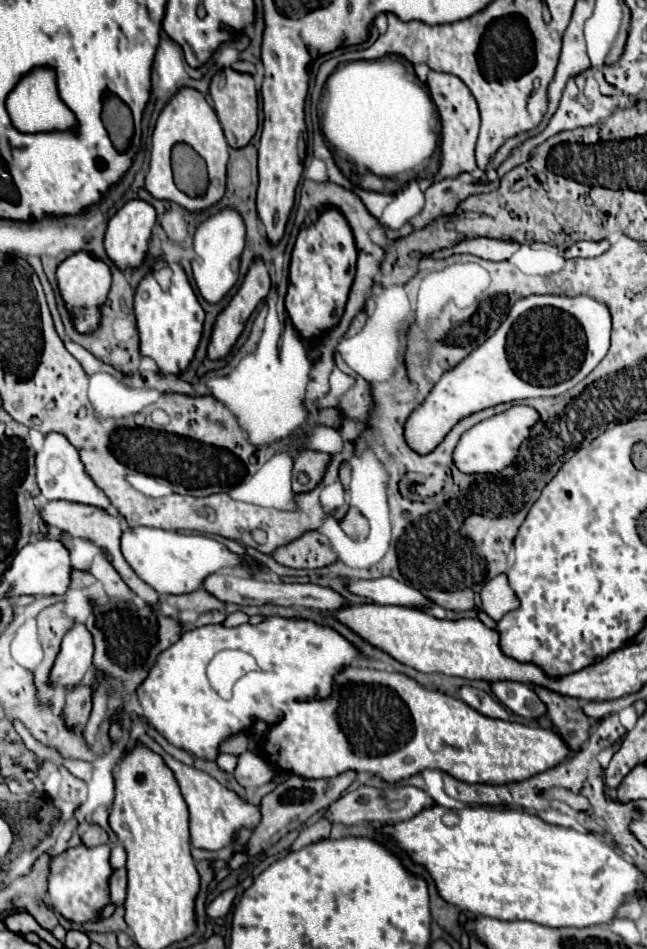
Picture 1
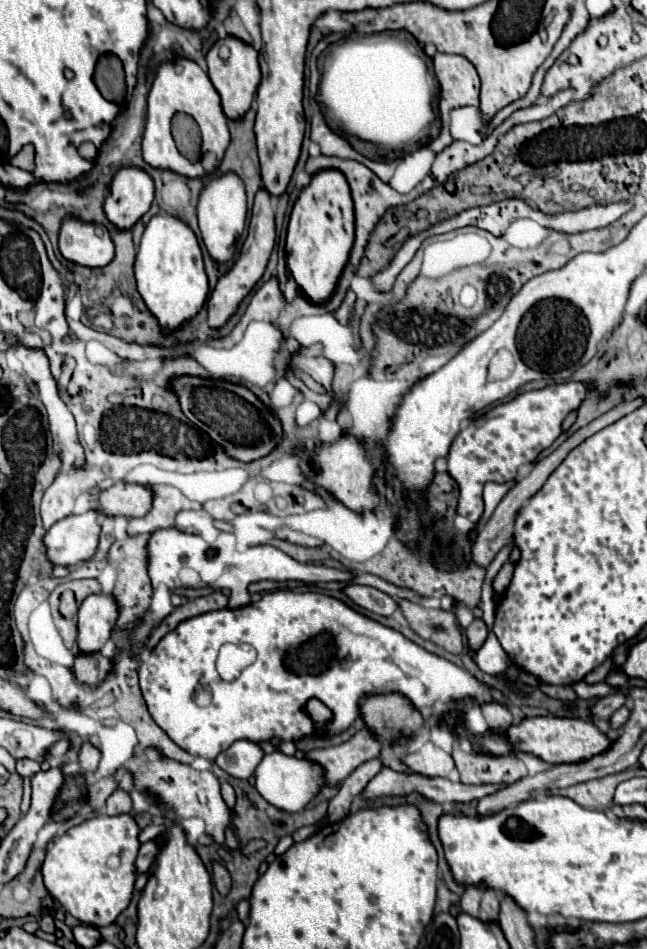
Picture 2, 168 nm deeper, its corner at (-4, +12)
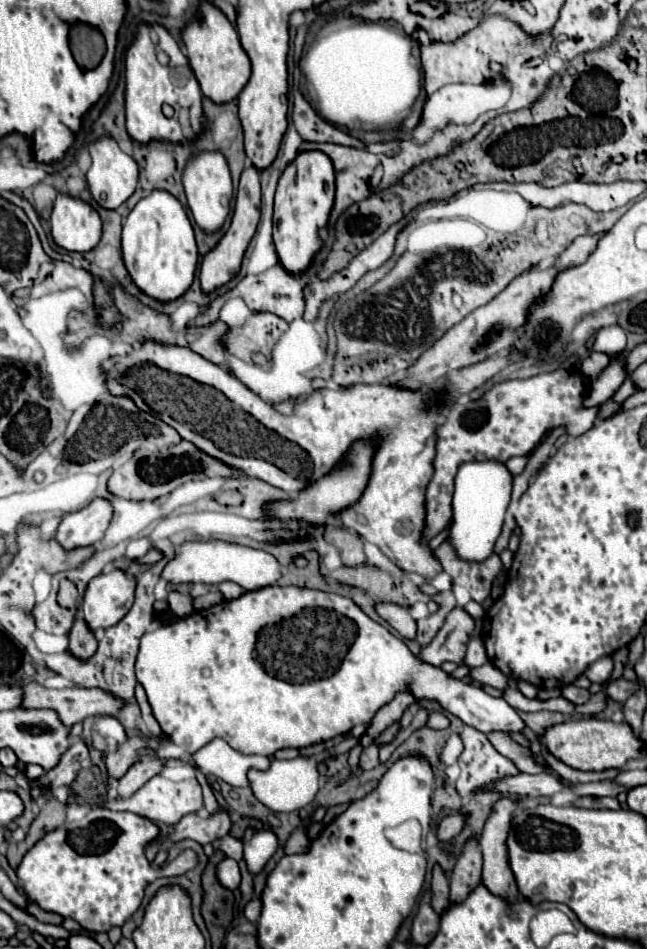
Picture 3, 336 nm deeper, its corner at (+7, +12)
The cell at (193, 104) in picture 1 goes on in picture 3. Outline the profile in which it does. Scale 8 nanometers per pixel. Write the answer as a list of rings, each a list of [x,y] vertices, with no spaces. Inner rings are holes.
[[[141,23],[137,27],[135,39],[125,53],[125,109],[127,109],[127,131],[139,143],[149,143],[151,139],[165,139],[173,143],[187,143],[197,137],[203,127],[203,109],[201,109],[201,89],[189,67],[187,57],[181,53],[177,41],[171,33],[153,23]],[[151,33],[157,35],[157,43],[151,41]],[[165,51],[169,55],[169,63],[161,65],[157,61],[157,53]],[[169,103],[175,113],[173,117],[165,117],[161,113],[161,105]],[[179,107],[189,113],[189,121],[179,121]]]

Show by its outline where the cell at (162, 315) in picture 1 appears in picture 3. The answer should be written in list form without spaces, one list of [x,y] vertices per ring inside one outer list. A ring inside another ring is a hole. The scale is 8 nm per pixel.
[[[153,189],[127,215],[123,225],[123,261],[141,291],[159,299],[173,301],[193,283],[197,267],[197,245],[191,221],[175,195]]]

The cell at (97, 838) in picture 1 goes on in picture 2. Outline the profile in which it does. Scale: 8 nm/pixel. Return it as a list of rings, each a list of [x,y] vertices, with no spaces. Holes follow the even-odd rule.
[[[116,791],[116,793],[112,793],[112,797],[108,797],[104,813],[106,815],[122,815],[122,813],[130,813],[130,809],[132,809],[130,795],[124,791]]]

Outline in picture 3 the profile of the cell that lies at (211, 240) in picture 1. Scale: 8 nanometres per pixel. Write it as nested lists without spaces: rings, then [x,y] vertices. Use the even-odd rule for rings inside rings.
[[[199,151],[197,155],[193,155],[187,161],[185,171],[183,171],[183,187],[187,193],[189,209],[197,221],[197,225],[207,233],[221,229],[221,225],[225,223],[225,219],[229,215],[229,201],[233,197],[233,183],[231,183],[227,159],[223,157],[223,153]]]

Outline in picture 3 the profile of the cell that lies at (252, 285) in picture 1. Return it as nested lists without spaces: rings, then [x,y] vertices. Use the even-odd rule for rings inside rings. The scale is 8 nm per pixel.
[[[249,165],[243,169],[241,173],[241,181],[239,181],[239,189],[237,189],[237,197],[235,197],[235,211],[231,217],[231,225],[225,231],[225,235],[219,239],[219,243],[205,253],[203,263],[201,263],[201,287],[205,293],[211,293],[213,289],[217,289],[219,285],[227,283],[229,279],[233,279],[241,267],[243,261],[243,253],[257,229],[259,223],[259,203],[261,203],[261,187],[259,187],[259,171],[256,166]]]

